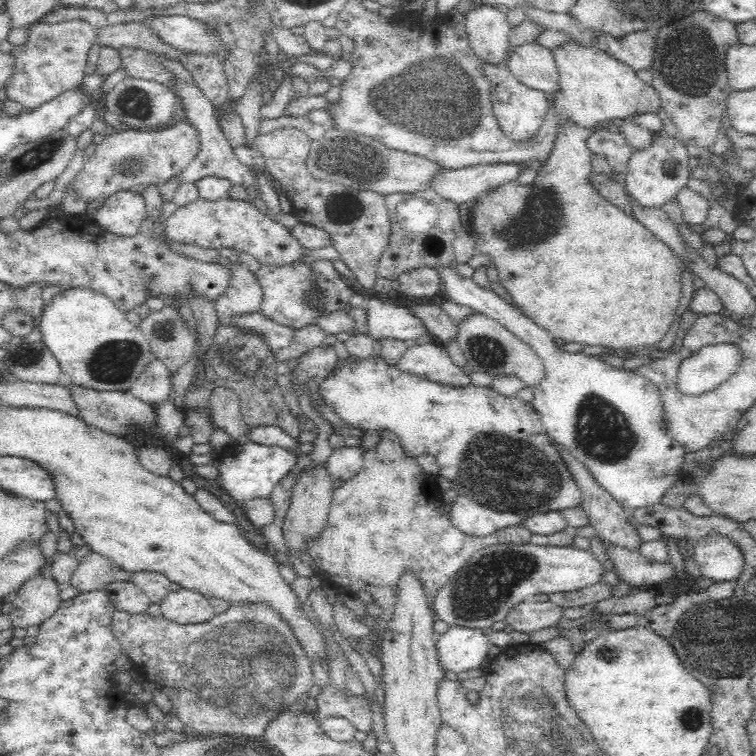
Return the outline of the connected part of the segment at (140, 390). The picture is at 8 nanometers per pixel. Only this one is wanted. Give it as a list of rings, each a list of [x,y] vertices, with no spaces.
[[[154,358],[149,366],[146,366],[138,381],[132,384],[130,390],[136,398],[159,407],[171,401],[172,378],[169,369],[160,360]]]

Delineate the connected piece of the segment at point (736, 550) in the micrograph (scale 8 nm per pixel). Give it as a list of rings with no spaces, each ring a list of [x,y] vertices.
[[[708,532],[695,543],[694,559],[702,578],[722,582],[742,576],[745,556],[740,543],[729,534]]]

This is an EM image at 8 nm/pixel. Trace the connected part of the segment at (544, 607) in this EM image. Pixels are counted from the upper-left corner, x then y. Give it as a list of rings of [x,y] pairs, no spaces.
[[[526,600],[511,606],[504,622],[508,630],[532,634],[536,630],[557,624],[562,618],[562,612],[563,608],[552,601]]]

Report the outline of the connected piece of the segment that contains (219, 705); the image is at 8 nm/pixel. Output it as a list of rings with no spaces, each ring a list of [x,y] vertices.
[[[234,600],[234,602],[230,602],[230,606],[226,610],[215,613],[210,620],[193,625],[179,625],[167,621],[162,616],[151,618],[146,613],[130,614],[116,609],[112,613],[111,629],[120,643],[121,650],[132,657],[135,664],[134,671],[140,675],[141,679],[152,682],[158,689],[165,690],[172,704],[172,711],[184,725],[184,733],[201,733],[202,735],[239,733],[250,737],[263,737],[266,724],[282,709],[282,706],[296,702],[302,693],[309,691],[315,684],[310,658],[297,639],[292,623],[286,620],[284,615],[267,600],[252,600],[252,602]]]

